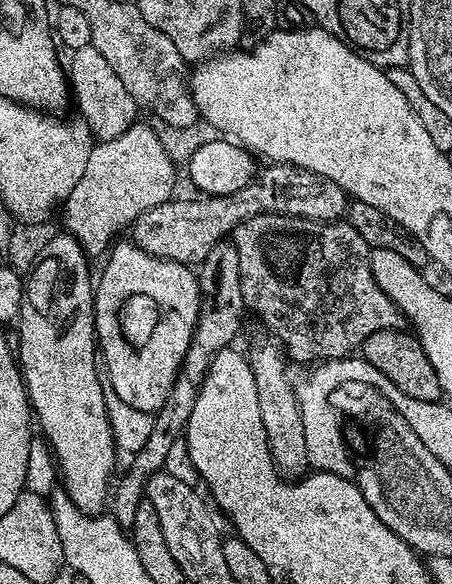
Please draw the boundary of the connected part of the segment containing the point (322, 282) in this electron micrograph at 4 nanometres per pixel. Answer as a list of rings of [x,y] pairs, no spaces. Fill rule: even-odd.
[[[265,214],[251,217],[245,223],[239,224],[231,232],[231,240],[239,253],[239,265],[241,266],[241,279],[243,281],[242,293],[246,308],[252,313],[254,311],[261,318],[261,323],[265,326],[264,330],[287,349],[288,358],[292,362],[294,359],[295,362],[301,363],[297,365],[316,365],[327,359],[344,359],[352,356],[361,348],[363,341],[367,341],[367,337],[371,337],[371,333],[396,331],[406,326],[405,316],[401,314],[401,310],[395,305],[395,301],[391,301],[391,297],[387,297],[387,293],[383,293],[383,289],[379,289],[379,285],[371,273],[371,261],[369,260],[371,248],[367,245],[367,241],[363,241],[363,237],[359,237],[359,233],[355,233],[355,229],[348,221],[321,222],[319,220],[301,219],[299,216]]]

